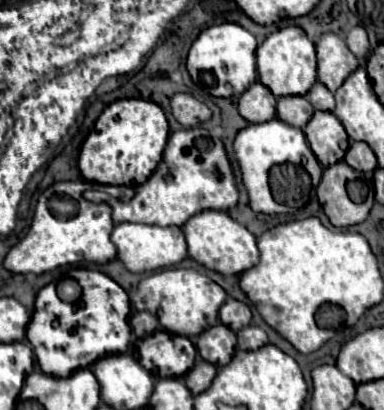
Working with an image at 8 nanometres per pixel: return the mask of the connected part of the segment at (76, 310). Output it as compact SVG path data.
M81 268L79 284L83 288L83 296L73 304L61 302L53 282L43 286L35 298L33 316L27 324L27 340L45 374L67 376L79 368L91 366L97 358L103 358L103 354L119 354L129 348L131 306L127 292L99 270Z

